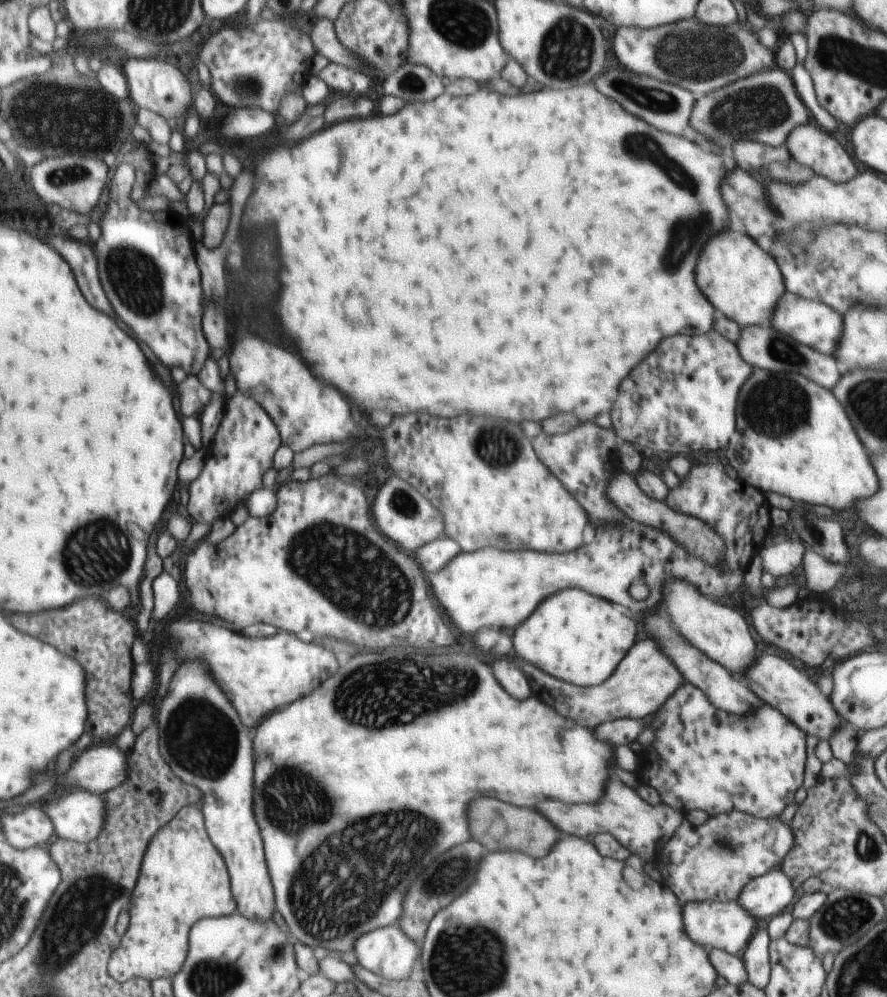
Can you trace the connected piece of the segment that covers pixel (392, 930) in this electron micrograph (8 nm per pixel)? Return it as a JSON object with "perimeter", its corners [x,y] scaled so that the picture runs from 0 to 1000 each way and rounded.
{"perimeter":[[[448,927],[437,928],[406,938],[398,947],[402,966],[437,984],[459,982],[472,963],[474,949],[459,940]]]}

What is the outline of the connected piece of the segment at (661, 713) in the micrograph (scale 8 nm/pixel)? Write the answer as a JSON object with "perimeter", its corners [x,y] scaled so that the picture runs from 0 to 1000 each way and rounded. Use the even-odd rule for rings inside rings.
{"perimeter":[[[771,684],[771,688],[767,688],[760,694],[760,698],[755,698],[740,714],[735,730],[740,738],[728,754],[728,760],[724,760],[724,768],[733,778],[733,786],[742,790],[742,794],[746,796],[746,802],[767,814],[794,812],[800,818],[809,818],[830,812],[856,821],[878,819],[894,804],[897,793],[905,787],[905,774],[910,761],[910,736],[866,706],[857,708],[846,716],[837,718],[821,716],[805,710],[796,700],[796,696],[791,696],[791,692]],[[771,784],[776,800],[771,800],[769,804],[769,800],[762,798],[762,788],[767,790],[767,786]]]}

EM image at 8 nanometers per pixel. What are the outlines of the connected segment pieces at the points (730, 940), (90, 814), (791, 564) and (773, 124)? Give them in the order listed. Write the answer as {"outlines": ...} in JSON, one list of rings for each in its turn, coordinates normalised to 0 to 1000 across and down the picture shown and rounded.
{"outlines":[[[[812,904],[775,905],[768,909],[771,935],[782,948],[794,950],[796,955],[812,952],[828,959],[835,960],[847,939],[861,926],[847,920],[830,904],[813,906]]],[[[83,793],[68,800],[59,800],[52,805],[45,806],[47,812],[59,823],[63,837],[61,839],[89,846],[101,845],[109,840],[118,823],[118,803],[115,797],[101,796],[98,793]]],[[[884,542],[873,544],[868,550],[859,550],[859,568],[864,574],[868,574],[873,580],[884,580],[891,574],[895,574],[910,553],[909,548],[902,542]]],[[[874,68],[869,72],[859,71],[829,80],[785,99],[777,124],[811,142],[821,152],[834,139],[878,147],[885,144],[892,130],[911,122],[909,108],[897,91],[893,76]]]]}

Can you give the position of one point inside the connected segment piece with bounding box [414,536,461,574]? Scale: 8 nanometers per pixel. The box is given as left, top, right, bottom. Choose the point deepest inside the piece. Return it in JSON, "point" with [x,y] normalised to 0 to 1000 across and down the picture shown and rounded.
{"point":[487,558]}

